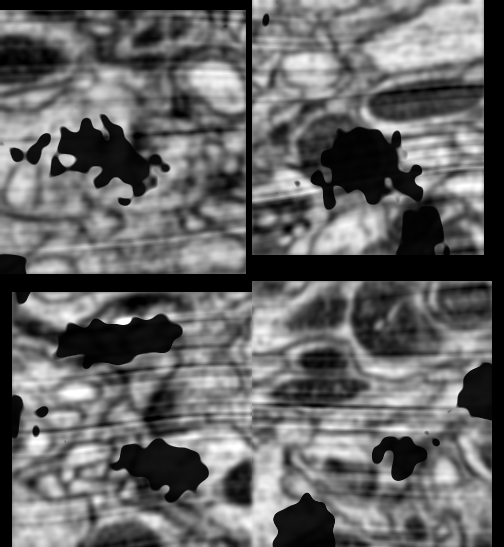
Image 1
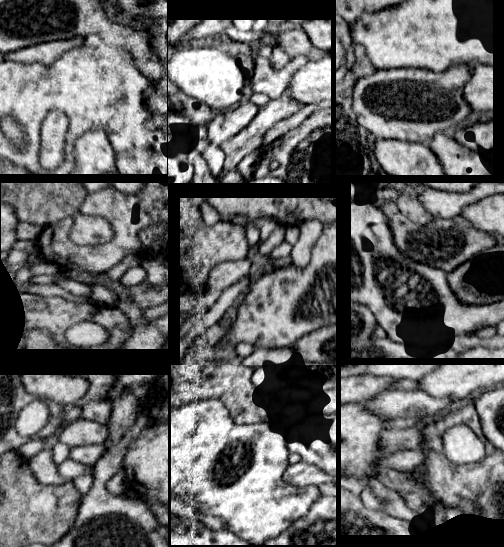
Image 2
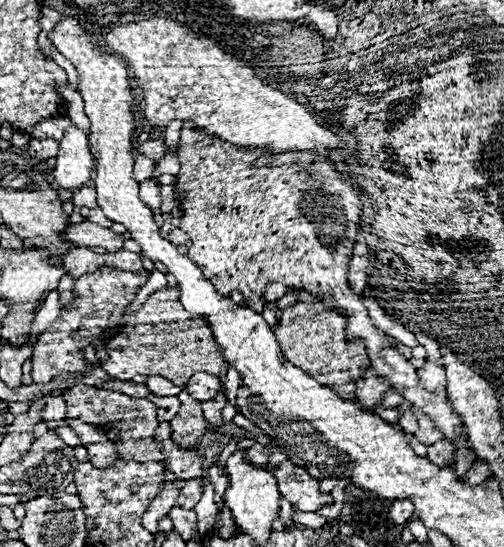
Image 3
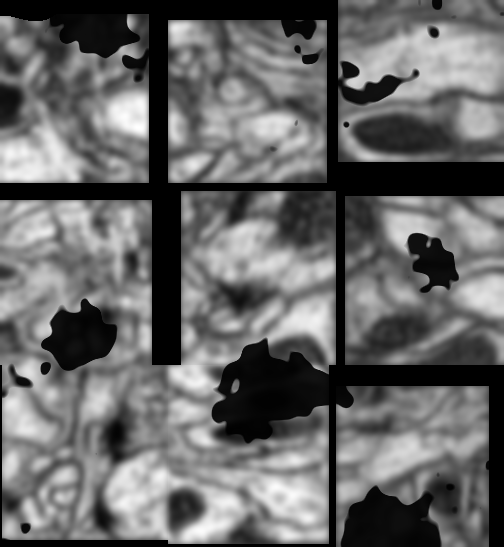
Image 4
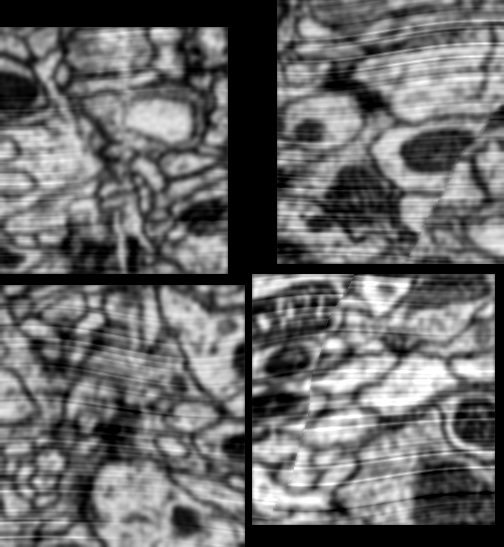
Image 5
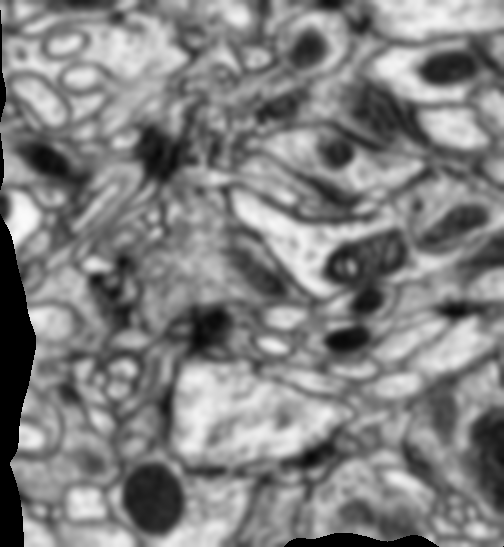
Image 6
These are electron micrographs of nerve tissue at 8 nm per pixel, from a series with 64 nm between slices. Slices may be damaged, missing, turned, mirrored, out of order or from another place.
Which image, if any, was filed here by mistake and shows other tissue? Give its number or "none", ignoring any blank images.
3

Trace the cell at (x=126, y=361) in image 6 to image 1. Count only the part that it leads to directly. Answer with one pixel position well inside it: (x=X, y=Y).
(x=81, y=456)

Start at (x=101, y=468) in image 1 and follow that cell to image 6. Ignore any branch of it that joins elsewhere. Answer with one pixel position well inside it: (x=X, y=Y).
(x=117, y=389)

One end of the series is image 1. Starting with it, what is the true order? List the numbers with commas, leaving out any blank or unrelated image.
1, 2, 4, 5, 6

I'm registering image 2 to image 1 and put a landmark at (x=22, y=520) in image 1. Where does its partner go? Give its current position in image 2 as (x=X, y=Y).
(x=9, y=504)

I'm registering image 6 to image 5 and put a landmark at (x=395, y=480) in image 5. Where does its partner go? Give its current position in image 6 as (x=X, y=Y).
(x=458, y=433)

